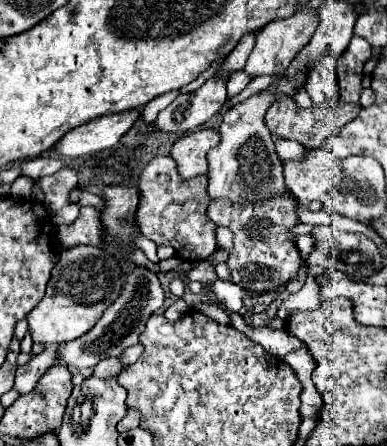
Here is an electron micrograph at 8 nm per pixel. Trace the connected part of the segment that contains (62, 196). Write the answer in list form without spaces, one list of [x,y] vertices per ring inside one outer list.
[[[63,168],[51,176],[39,178],[37,182],[45,192],[51,220],[55,220],[55,224],[71,224],[79,214],[79,206],[69,202],[69,194],[77,184],[77,172]]]

